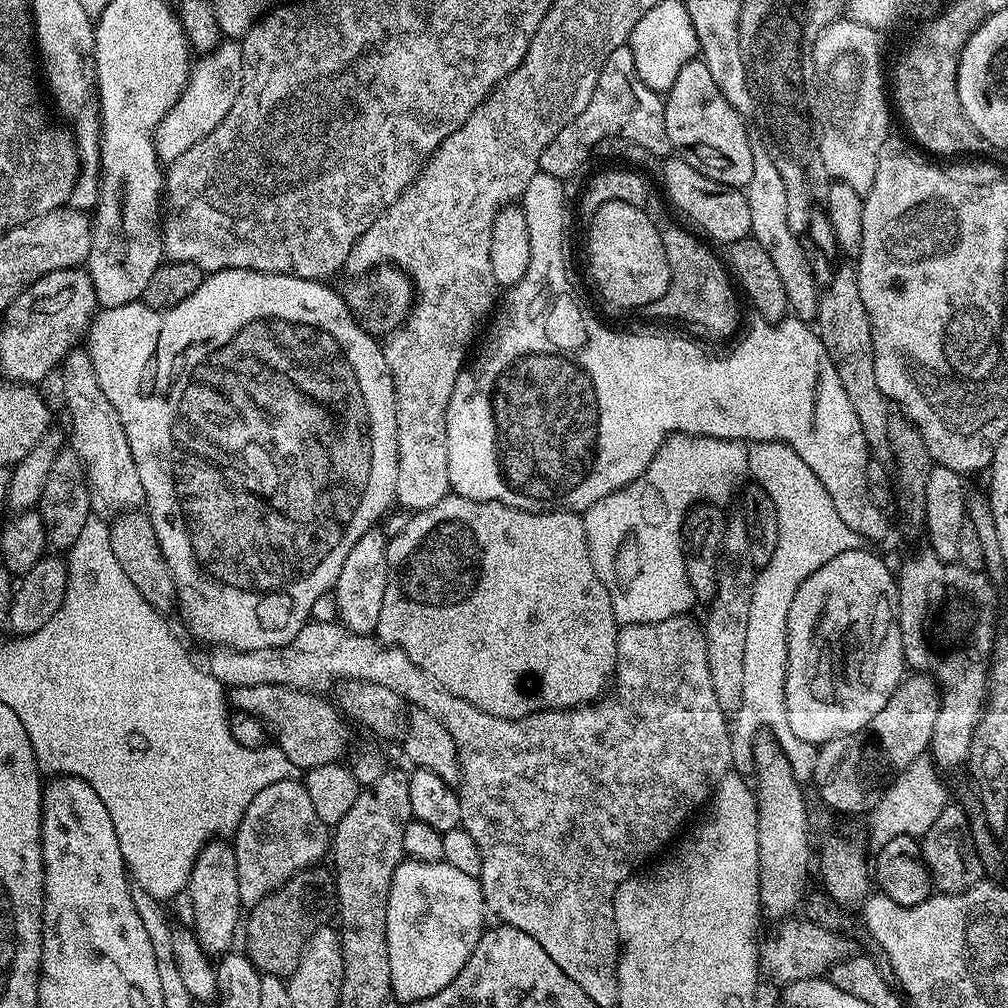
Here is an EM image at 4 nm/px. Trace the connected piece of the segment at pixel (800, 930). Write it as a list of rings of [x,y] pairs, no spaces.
[[[788,918],[779,925],[773,936],[763,937],[759,945],[760,967],[763,975],[777,980],[780,986],[799,980],[815,980],[823,977],[833,964],[840,964],[857,951],[850,937],[839,931],[824,929],[805,918]]]

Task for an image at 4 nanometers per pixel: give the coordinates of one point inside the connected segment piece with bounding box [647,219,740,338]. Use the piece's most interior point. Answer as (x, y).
(699, 288)

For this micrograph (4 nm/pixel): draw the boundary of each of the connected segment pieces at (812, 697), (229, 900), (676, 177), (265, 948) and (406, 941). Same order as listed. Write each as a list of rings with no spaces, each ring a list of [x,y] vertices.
[[[863,547],[848,549],[819,566],[794,594],[788,622],[785,702],[790,728],[800,740],[821,745],[835,736],[862,730],[898,690],[906,675],[902,634],[898,627],[897,577],[872,552]]]
[[[213,838],[200,849],[188,879],[187,891],[194,904],[194,920],[191,927],[196,940],[209,954],[224,954],[233,947],[236,927],[242,924],[242,905],[238,898],[238,866],[232,844]]]
[[[676,154],[669,155],[663,164],[664,188],[668,191],[673,206],[682,215],[689,216],[705,232],[705,237],[713,236],[714,239],[721,240],[721,245],[724,246],[733,244],[736,240],[749,239],[752,231],[750,202],[741,189],[706,178],[706,174],[702,174],[694,166],[690,166],[690,162],[681,160]]]
[[[313,866],[311,868],[303,868],[302,871],[291,876],[284,884],[283,888],[278,888],[266,898],[262,898],[262,902],[251,905],[249,914],[246,916],[246,928],[248,924],[248,948],[246,947],[246,955],[252,961],[254,967],[261,974],[276,975],[281,978],[287,978],[292,975],[292,971],[298,966],[298,962],[302,958],[302,950],[304,943],[310,938],[310,934],[314,934],[316,928],[325,927],[329,923],[328,920],[333,919],[334,913],[337,911],[336,903],[336,886],[334,876],[331,871],[328,872],[324,866]]]
[[[406,858],[396,867],[394,878],[390,878],[390,898],[386,910],[386,946],[390,954],[390,986],[392,993],[395,994],[401,1005],[410,1006],[422,998],[430,998],[434,994],[438,994],[438,990],[446,990],[446,986],[450,986],[450,982],[454,982],[454,978],[458,978],[458,972],[466,965],[467,959],[474,954],[474,948],[478,946],[480,936],[486,931],[484,916],[486,917],[486,905],[479,879],[470,874],[462,874],[462,870],[458,870],[458,866],[450,866],[443,859],[426,862],[425,860]]]

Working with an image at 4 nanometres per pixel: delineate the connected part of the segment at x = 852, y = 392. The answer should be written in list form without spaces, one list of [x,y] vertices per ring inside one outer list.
[[[837,267],[832,279],[823,285],[814,324],[820,341],[830,354],[830,362],[834,362],[834,370],[838,370],[838,379],[854,405],[854,414],[858,414],[858,422],[862,422],[862,434],[866,434],[871,459],[885,466],[891,465],[892,451],[886,438],[886,414],[890,402],[882,390],[878,390],[878,378],[874,378],[872,327],[866,306],[862,306],[862,290],[858,290],[855,267]]]

